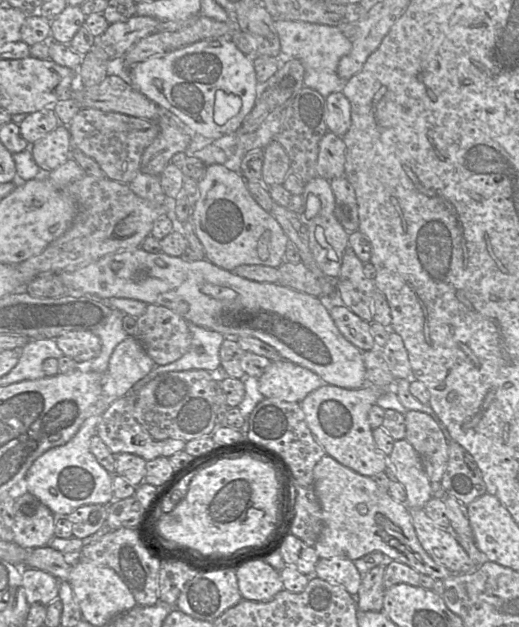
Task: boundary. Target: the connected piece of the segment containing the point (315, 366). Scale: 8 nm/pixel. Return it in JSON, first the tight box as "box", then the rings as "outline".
{"box":[58,247,366,389],"outline":[[[130,247],[109,253],[73,271],[58,273],[72,296],[98,298],[128,298],[165,306],[189,323],[217,331],[226,338],[255,337],[272,346],[285,360],[309,369],[325,383],[345,389],[366,385],[363,352],[349,342],[338,330],[329,313],[325,299],[292,289],[281,283],[257,282],[222,269],[206,258],[187,261],[164,252],[149,253],[140,247]]]}

